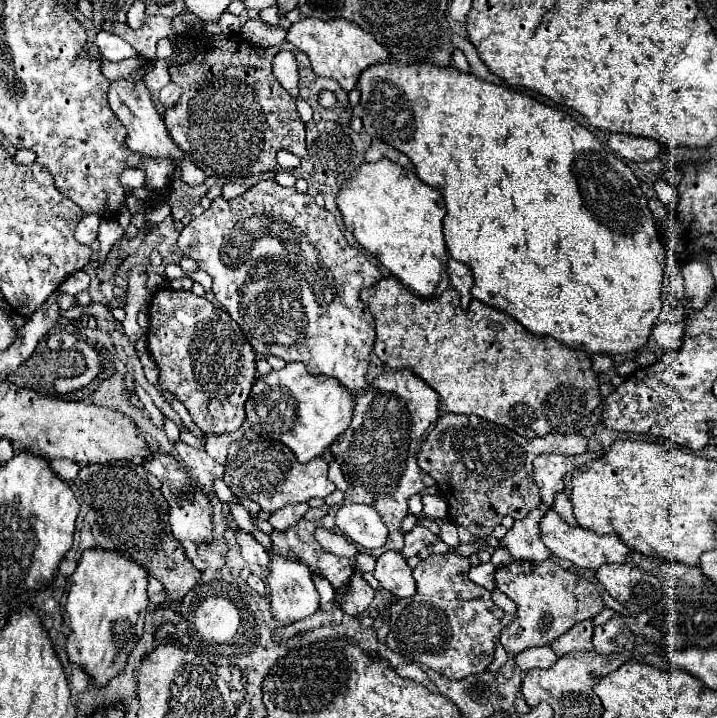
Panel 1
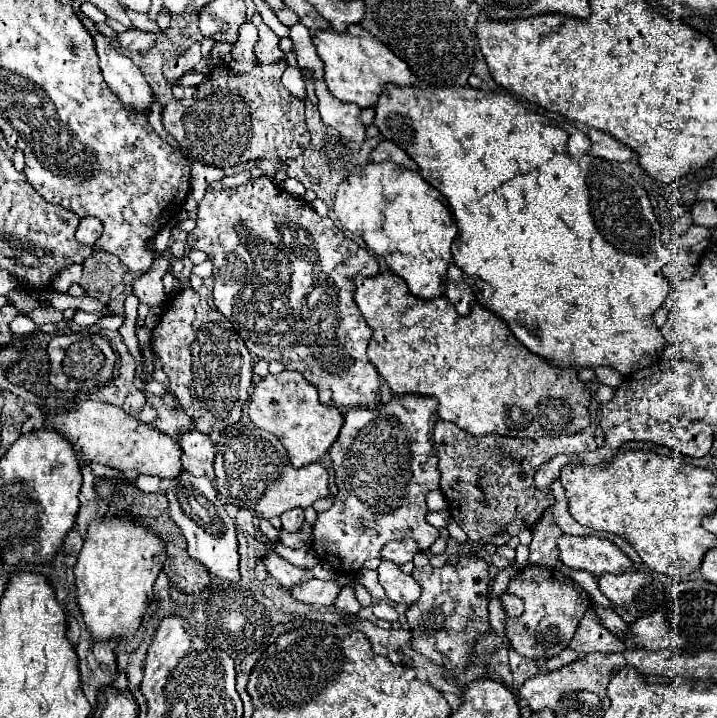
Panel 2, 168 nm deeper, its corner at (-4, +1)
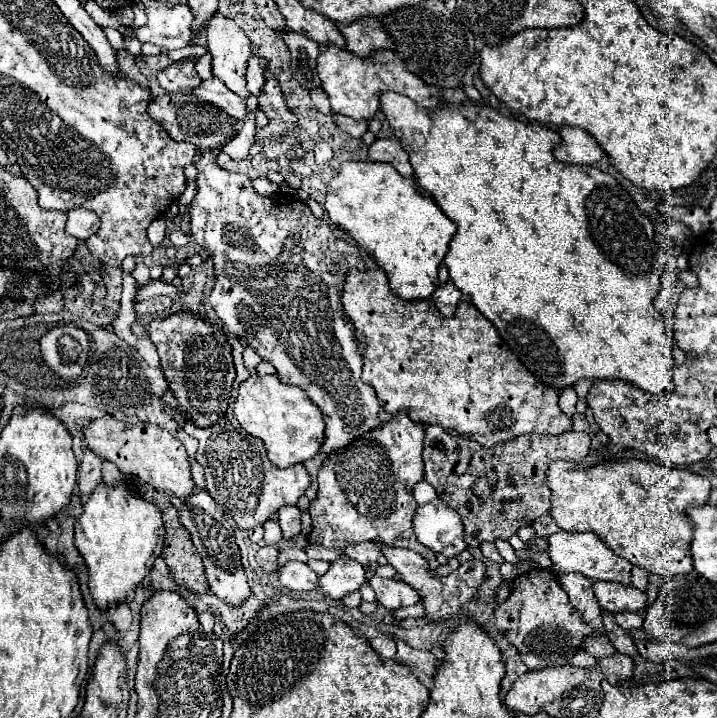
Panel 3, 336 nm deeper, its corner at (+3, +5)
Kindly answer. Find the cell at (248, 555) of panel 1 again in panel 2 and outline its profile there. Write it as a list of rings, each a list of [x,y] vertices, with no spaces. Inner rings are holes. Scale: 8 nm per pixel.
[[[267,554],[267,556],[263,558],[263,564],[265,564],[267,572],[269,572],[279,584],[283,584],[285,588],[291,588],[291,586],[295,586],[295,584],[301,584],[303,580],[313,578],[313,572],[311,572],[311,570],[303,572],[303,570],[295,568],[293,564],[289,564],[285,558],[281,558],[281,556],[277,556],[277,554]]]

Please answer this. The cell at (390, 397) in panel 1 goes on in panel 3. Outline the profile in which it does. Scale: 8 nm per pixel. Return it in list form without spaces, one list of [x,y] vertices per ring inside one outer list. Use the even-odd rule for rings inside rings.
[[[398,412],[394,420],[374,428],[364,440],[356,440],[356,444],[332,452],[318,474],[318,498],[310,504],[310,544],[344,550],[348,544],[362,540],[380,540],[434,560],[432,550],[424,548],[412,532],[412,516],[418,506],[412,488],[424,478],[422,440],[424,426]]]

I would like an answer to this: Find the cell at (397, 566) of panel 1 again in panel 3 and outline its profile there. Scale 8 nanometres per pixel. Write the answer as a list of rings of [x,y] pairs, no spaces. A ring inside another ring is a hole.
[[[372,576],[370,578],[370,586],[376,592],[378,604],[382,604],[388,610],[398,610],[398,608],[406,608],[412,606],[420,600],[418,592],[408,586],[402,580],[394,580],[394,578],[380,578],[380,576]]]

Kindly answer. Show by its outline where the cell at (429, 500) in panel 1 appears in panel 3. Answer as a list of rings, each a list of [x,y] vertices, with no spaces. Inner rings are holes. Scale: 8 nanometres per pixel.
[[[420,480],[420,484],[414,486],[414,498],[418,504],[426,504],[426,502],[432,502],[436,500],[436,490],[426,482],[426,480]]]

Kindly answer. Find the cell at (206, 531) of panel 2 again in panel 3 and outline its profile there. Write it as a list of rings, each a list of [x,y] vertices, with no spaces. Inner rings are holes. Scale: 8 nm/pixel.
[[[208,490],[194,492],[192,496],[188,496],[188,500],[182,500],[182,504],[178,504],[178,506],[180,506],[178,508],[180,522],[190,532],[192,542],[204,560],[210,592],[232,608],[242,606],[248,600],[250,586],[248,586],[248,580],[244,574],[238,544],[234,542],[234,522],[226,518],[226,514],[218,508],[218,504],[212,500]]]

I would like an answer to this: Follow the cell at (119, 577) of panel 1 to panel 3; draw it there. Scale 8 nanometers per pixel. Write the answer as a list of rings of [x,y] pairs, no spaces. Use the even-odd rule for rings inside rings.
[[[100,482],[76,520],[74,538],[90,572],[90,594],[100,610],[108,610],[110,604],[128,598],[136,590],[136,584],[152,570],[154,560],[162,554],[164,524],[158,508],[126,482],[112,486]]]

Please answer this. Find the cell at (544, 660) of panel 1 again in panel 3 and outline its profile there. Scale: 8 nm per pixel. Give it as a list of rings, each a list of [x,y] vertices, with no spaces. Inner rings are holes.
[[[580,650],[574,658],[572,658],[572,664],[574,666],[580,666],[580,668],[596,668],[596,658],[592,658],[588,652],[584,652],[584,650]]]

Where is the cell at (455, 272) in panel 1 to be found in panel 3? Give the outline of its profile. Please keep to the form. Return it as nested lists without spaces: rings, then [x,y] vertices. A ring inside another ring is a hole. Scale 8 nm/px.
[[[442,264],[440,268],[440,284],[436,288],[436,292],[430,296],[430,300],[436,304],[438,312],[446,318],[452,318],[454,312],[456,312],[456,306],[460,300],[466,300],[466,296],[452,284],[450,276],[448,276],[448,270],[446,266]]]

